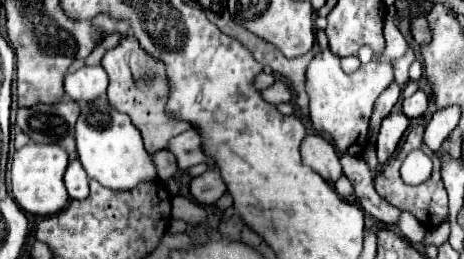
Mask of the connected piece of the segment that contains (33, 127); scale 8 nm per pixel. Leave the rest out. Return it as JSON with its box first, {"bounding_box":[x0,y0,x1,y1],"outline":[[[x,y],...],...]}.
{"bounding_box":[17,100,79,160],"outline":[[[61,100],[59,104],[35,104],[31,108],[19,108],[17,126],[33,140],[41,144],[59,144],[69,152],[69,160],[77,158],[73,128],[79,116],[79,104],[73,100]]]}

